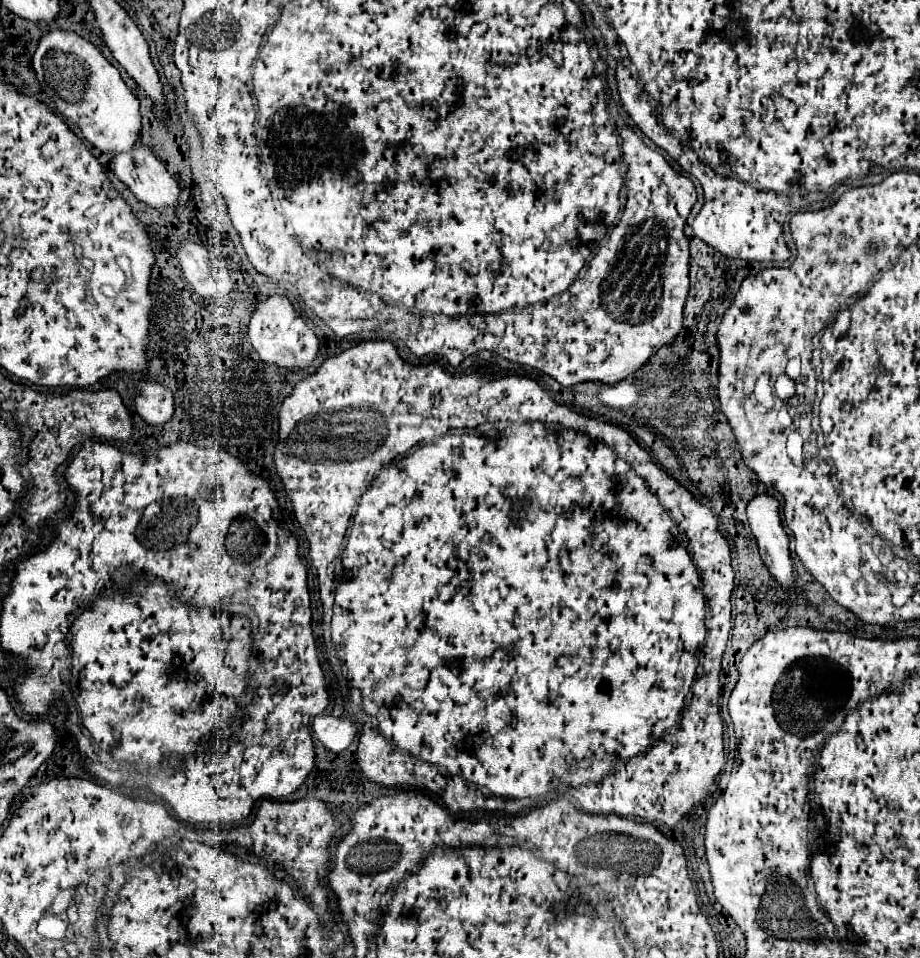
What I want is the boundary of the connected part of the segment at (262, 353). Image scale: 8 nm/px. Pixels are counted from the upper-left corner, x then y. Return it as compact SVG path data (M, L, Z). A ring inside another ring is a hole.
M273 295L257 303L247 335L263 363L277 365L287 371L301 371L301 369L311 367L319 351L319 339L315 331L297 315L291 301L283 295Z

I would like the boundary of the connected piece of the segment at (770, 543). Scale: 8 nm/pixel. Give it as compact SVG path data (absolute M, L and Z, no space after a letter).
M755 493L747 505L747 519L771 575L783 589L791 589L795 573L789 553L789 537L779 517L779 501L769 493Z

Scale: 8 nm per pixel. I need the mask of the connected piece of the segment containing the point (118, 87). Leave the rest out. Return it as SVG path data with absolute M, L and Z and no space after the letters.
M49 31L33 55L33 69L59 113L79 125L83 137L93 147L107 153L127 153L139 143L139 101L121 79L119 69L113 67L93 43L73 31Z

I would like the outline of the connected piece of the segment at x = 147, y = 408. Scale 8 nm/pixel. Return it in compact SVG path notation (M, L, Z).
M137 381L137 413L151 425L163 425L173 415L173 395L155 381Z

